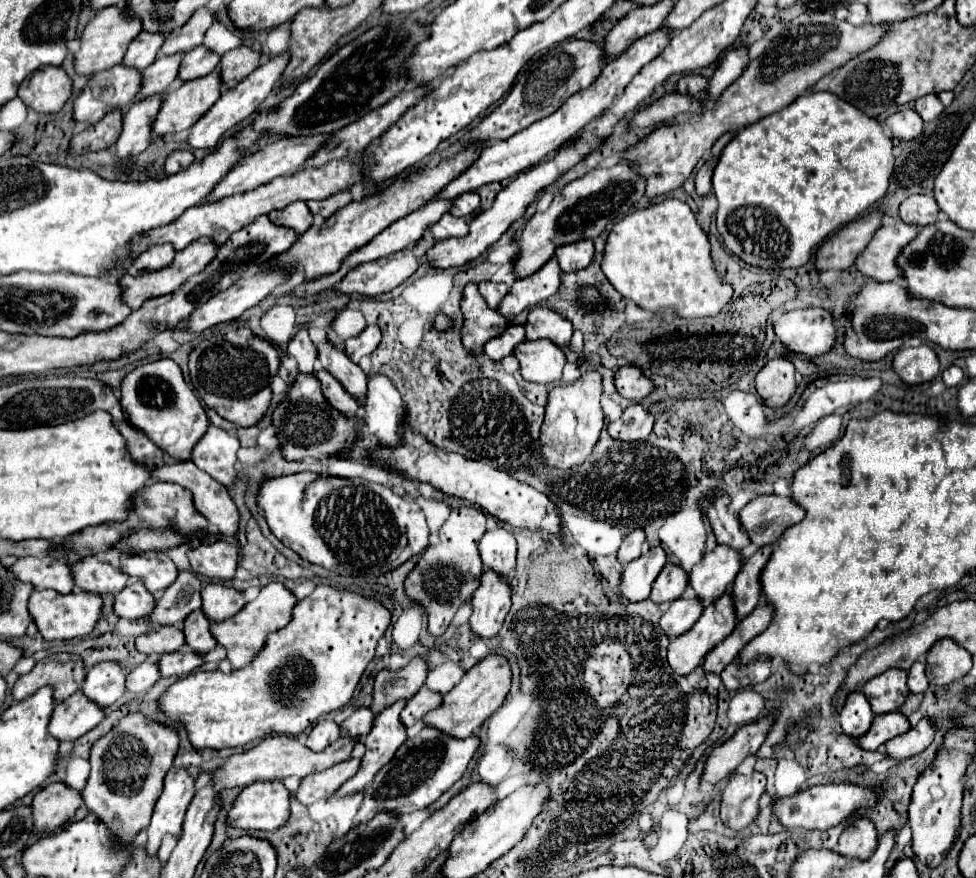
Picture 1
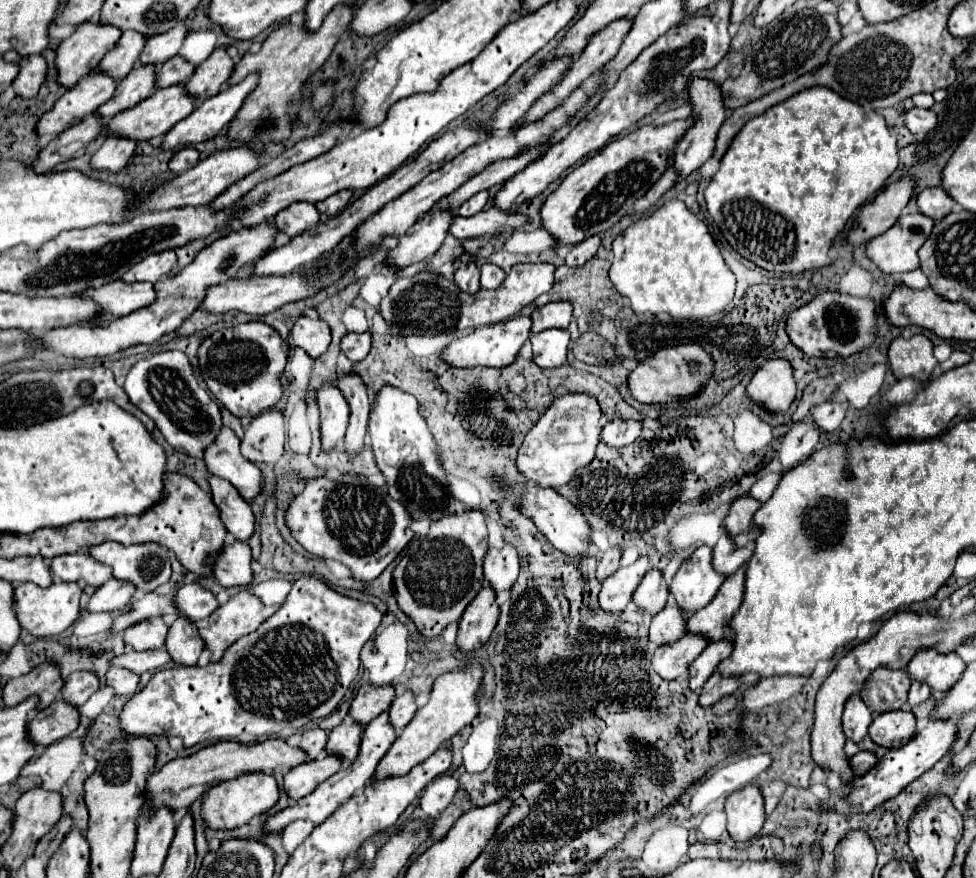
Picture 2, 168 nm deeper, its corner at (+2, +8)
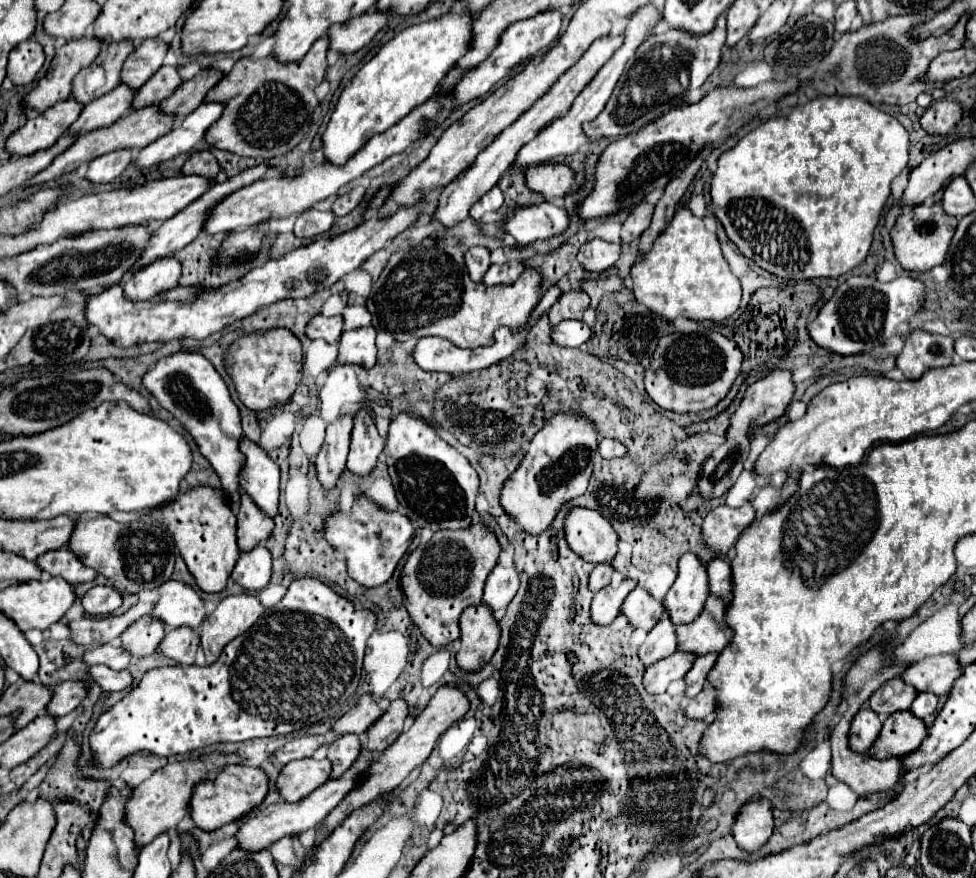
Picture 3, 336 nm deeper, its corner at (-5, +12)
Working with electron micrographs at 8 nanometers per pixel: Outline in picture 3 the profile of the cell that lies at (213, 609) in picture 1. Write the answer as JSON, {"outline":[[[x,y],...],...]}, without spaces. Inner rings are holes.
{"outline":[[[169,580],[159,588],[159,600],[155,602],[153,616],[169,628],[199,628],[205,618],[205,604],[195,590],[183,582]]]}

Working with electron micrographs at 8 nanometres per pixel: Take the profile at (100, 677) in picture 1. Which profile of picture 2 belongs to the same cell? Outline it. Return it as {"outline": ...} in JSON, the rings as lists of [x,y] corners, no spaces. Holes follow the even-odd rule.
{"outline":[[[74,672],[62,688],[62,698],[68,704],[82,706],[98,690],[98,686],[100,680],[98,676],[92,676],[92,672]]]}

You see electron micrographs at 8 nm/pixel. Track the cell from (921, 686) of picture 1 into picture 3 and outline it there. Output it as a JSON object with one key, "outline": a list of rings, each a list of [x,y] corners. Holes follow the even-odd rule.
{"outline":[[[921,692],[917,694],[913,706],[911,706],[911,712],[917,716],[917,718],[925,718],[929,714],[933,714],[937,710],[937,696],[931,694],[931,692]]]}

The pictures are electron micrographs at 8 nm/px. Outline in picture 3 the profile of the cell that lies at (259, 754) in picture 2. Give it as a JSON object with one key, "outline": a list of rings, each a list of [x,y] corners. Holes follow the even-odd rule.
{"outline":[[[213,752],[213,754],[207,754],[203,758],[167,764],[167,766],[159,768],[153,776],[149,776],[145,782],[141,782],[133,790],[131,800],[125,804],[125,822],[135,832],[135,850],[139,852],[155,836],[159,836],[159,834],[169,832],[171,828],[175,828],[177,822],[187,814],[193,786],[197,782],[201,782],[201,780],[215,778],[223,770],[223,766],[227,766],[227,764],[241,764],[241,758],[235,756],[235,754]]]}

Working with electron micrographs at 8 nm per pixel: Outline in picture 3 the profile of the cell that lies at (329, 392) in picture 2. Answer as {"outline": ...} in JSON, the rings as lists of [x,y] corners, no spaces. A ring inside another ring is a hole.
{"outline":[[[341,416],[337,422],[327,426],[325,442],[323,442],[321,452],[317,454],[317,460],[315,460],[317,476],[319,476],[323,490],[335,488],[339,476],[345,470],[351,428],[353,428],[351,416]]]}

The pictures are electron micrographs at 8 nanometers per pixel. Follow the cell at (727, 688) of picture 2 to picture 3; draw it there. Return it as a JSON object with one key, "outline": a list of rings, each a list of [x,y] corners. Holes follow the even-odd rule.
{"outline":[[[705,686],[703,692],[689,702],[689,706],[685,708],[685,716],[693,720],[705,720],[711,712],[715,712],[715,698],[717,698],[715,688]]]}

